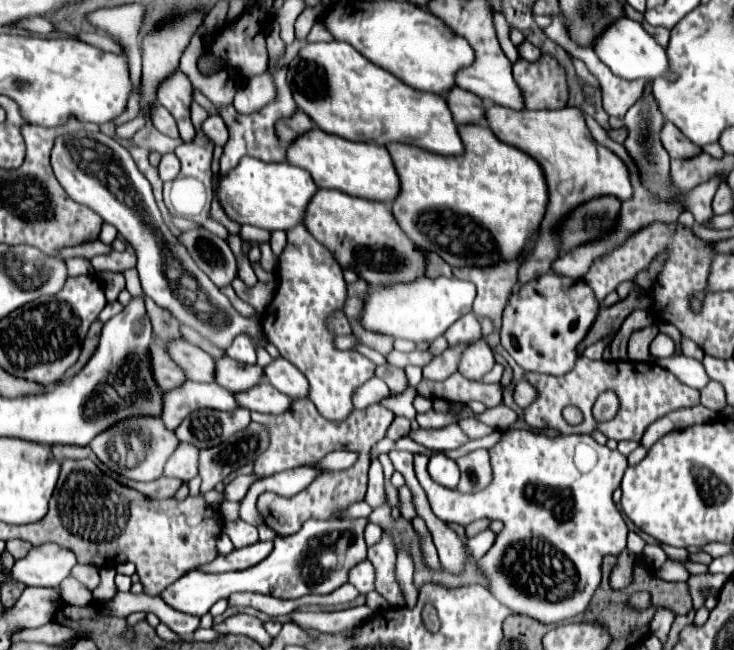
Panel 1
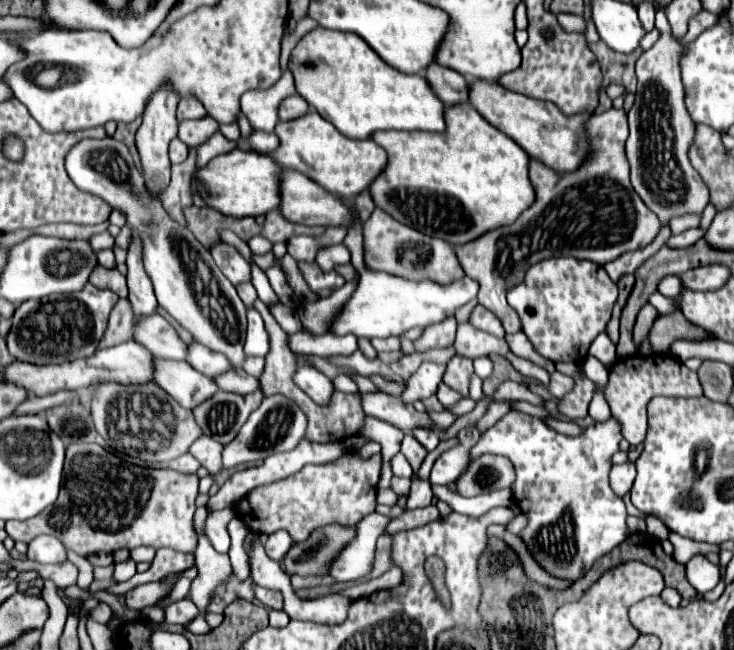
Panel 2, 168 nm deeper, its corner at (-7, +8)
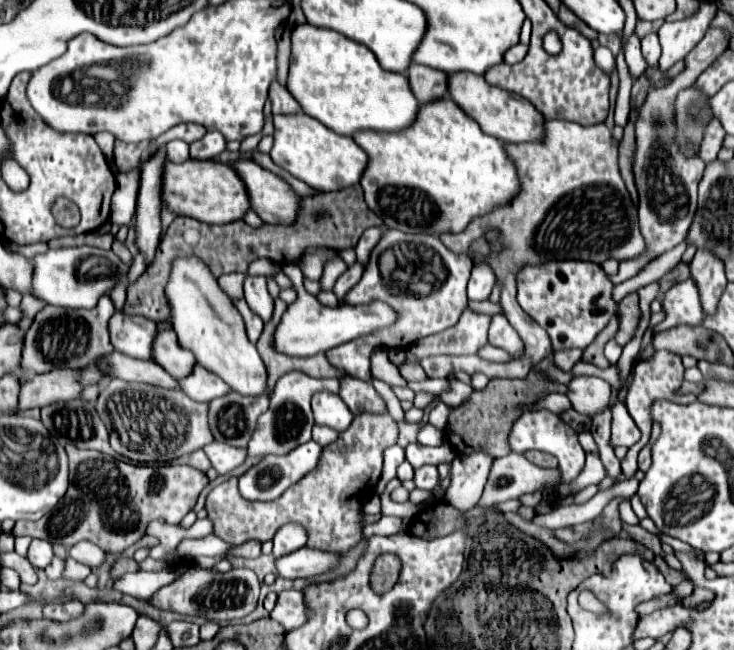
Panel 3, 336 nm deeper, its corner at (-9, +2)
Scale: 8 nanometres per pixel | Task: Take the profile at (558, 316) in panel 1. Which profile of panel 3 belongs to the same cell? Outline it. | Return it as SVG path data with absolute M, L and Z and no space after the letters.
M550 260L538 266L524 266L516 274L516 286L522 310L550 334L554 350L586 348L616 312L612 282L594 262Z

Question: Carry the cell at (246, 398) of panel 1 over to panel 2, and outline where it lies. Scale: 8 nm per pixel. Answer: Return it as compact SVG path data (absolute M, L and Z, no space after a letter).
M244 370L226 372L224 376L216 376L214 380L216 380L216 384L220 384L220 390L234 392L234 394L250 394L260 388L260 382L254 376L246 374Z

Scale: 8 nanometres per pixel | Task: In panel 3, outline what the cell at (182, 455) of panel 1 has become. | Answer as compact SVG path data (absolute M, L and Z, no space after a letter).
M212 442L204 448L208 454L212 466L218 470L218 474L228 474L234 468L238 468L246 460L246 448L234 448L224 442Z

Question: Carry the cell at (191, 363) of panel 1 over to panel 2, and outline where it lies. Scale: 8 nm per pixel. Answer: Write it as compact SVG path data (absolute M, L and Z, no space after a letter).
M160 314L140 318L134 324L134 340L144 344L156 358L186 360L188 344Z

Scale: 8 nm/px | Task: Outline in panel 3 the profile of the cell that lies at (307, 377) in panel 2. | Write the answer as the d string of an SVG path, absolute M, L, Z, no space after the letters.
M316 392L312 398L312 412L316 424L324 424L336 432L346 430L354 418L342 398L332 392Z

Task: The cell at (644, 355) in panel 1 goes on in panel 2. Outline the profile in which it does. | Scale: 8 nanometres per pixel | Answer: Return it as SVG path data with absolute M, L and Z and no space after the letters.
M674 312L674 314L668 314L668 316L660 316L652 324L652 328L648 332L648 342L650 342L652 352L666 354L670 344L676 338L698 340L698 338L706 338L706 336L712 336L712 334L706 334L706 332L702 332L702 328L692 326L688 320L684 320L682 312Z

